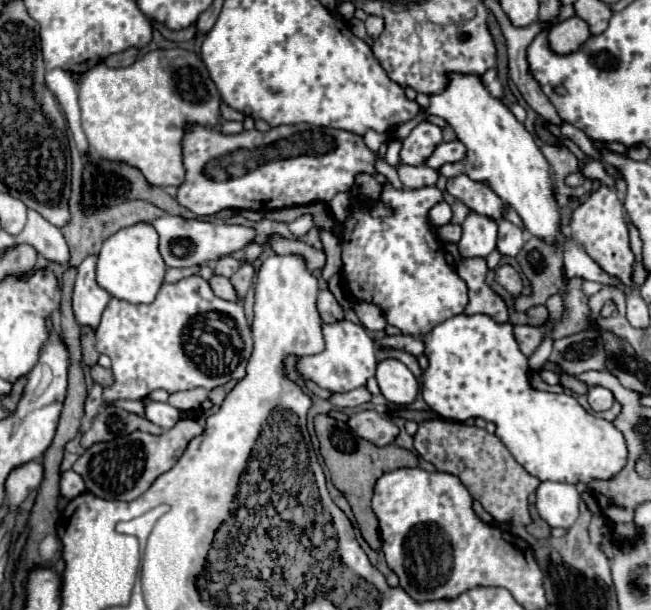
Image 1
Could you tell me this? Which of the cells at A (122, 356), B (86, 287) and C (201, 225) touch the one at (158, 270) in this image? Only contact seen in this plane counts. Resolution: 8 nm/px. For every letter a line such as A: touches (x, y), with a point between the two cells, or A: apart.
A: touches (138, 303)
B: touches (96, 278)
C: touches (158, 245)

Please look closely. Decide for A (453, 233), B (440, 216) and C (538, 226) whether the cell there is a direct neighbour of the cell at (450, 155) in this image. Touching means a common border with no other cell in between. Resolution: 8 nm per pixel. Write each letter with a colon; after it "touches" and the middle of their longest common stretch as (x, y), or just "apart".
A: apart
B: apart
C: touches (458, 161)

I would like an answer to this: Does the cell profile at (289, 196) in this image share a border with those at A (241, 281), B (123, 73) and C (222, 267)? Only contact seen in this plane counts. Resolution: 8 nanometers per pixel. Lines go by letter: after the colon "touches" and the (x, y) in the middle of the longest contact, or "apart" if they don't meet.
A: apart
B: touches (182, 148)
C: apart

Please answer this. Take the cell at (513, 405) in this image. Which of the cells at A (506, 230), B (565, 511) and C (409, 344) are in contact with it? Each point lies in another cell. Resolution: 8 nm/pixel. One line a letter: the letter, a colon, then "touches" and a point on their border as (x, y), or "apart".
A: apart
B: touches (558, 481)
C: touches (423, 344)

